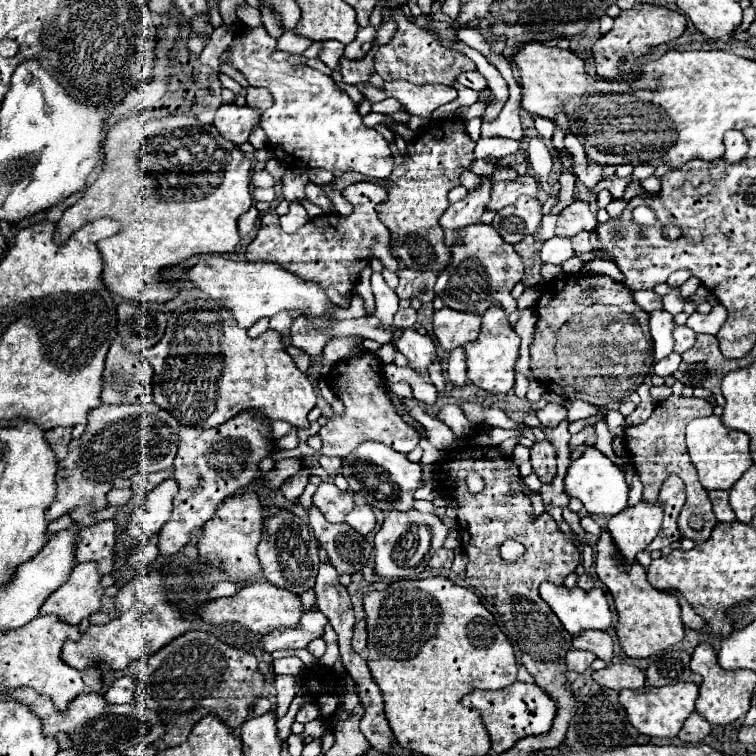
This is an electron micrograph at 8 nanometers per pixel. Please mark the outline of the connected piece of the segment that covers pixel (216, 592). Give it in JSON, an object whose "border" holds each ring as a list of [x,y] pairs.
{"border":[[[224,580],[224,582],[218,582],[218,584],[214,584],[214,586],[210,588],[208,598],[210,598],[210,600],[216,600],[216,598],[232,596],[232,594],[236,594],[236,584],[232,584],[232,582]]]}

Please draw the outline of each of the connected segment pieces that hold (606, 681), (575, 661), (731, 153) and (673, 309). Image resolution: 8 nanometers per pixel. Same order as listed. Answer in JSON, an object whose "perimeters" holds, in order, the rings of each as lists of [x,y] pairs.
{"perimeters":[[[[608,664],[604,670],[592,672],[592,680],[612,690],[642,688],[646,684],[644,672],[632,664]]],[[[568,650],[566,654],[566,666],[572,672],[582,674],[584,670],[588,670],[588,666],[596,660],[596,656],[592,656],[592,652],[584,652],[584,650]]],[[[728,130],[726,136],[724,136],[724,140],[726,140],[726,154],[724,154],[724,160],[728,160],[728,162],[736,162],[736,160],[740,160],[740,156],[746,154],[746,150],[748,150],[748,142],[744,140],[742,132]]],[[[666,294],[666,296],[662,296],[662,304],[663,308],[675,315],[683,311],[683,302],[680,298],[676,298],[674,294]]]]}

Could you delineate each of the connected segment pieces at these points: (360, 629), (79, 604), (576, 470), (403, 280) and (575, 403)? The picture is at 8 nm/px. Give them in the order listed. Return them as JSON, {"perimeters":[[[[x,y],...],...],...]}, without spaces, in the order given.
{"perimeters":[[[[358,620],[354,624],[354,638],[352,638],[352,648],[356,652],[364,652],[366,650],[366,620]]],[[[82,562],[76,564],[68,576],[68,580],[48,596],[48,600],[42,604],[40,614],[54,614],[58,620],[64,620],[66,624],[78,624],[80,620],[88,618],[92,612],[98,612],[100,608],[100,598],[104,594],[104,588],[100,586],[100,574],[96,572],[96,564],[92,562]]],[[[588,448],[578,460],[570,464],[564,478],[564,492],[570,498],[578,498],[590,514],[602,514],[602,516],[614,516],[616,512],[622,512],[628,500],[628,486],[624,474],[620,472],[618,466],[610,462],[610,458],[606,458],[596,448]]],[[[400,268],[398,272],[400,284],[396,286],[396,294],[400,298],[418,298],[422,304],[428,304],[434,300],[434,282],[436,276],[430,276],[430,272],[414,270],[414,268]]],[[[566,400],[566,410],[568,410],[570,422],[574,422],[574,420],[584,420],[584,418],[596,416],[600,412],[600,406],[594,406],[594,404],[588,404],[582,400],[572,400],[572,402]]]]}

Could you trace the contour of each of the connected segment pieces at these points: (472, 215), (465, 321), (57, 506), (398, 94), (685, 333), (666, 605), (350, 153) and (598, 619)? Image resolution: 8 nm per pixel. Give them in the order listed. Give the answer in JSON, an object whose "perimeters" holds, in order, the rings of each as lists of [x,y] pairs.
{"perimeters":[[[[482,178],[482,186],[474,192],[468,192],[468,196],[456,204],[450,204],[450,208],[442,214],[440,226],[444,230],[444,240],[446,246],[456,246],[462,244],[462,238],[458,234],[460,228],[466,228],[470,224],[476,224],[488,204],[488,188],[490,188],[490,178]]],[[[450,308],[434,312],[434,334],[446,352],[474,342],[478,338],[478,332],[480,316],[472,316],[472,312],[452,312]]],[[[72,440],[68,454],[58,462],[56,472],[56,498],[46,508],[46,520],[56,520],[76,508],[106,508],[106,494],[112,488],[108,482],[92,482],[82,476],[82,470],[76,466],[80,454],[80,440]]],[[[396,80],[396,82],[384,82],[384,88],[376,88],[370,82],[368,84],[358,84],[360,94],[370,100],[370,102],[380,102],[386,98],[396,98],[402,102],[402,106],[420,118],[430,118],[430,114],[442,106],[448,104],[456,98],[456,90],[450,86],[440,86],[440,84],[426,84],[426,86],[416,86],[406,80]]],[[[676,326],[674,328],[674,352],[678,354],[684,354],[686,350],[690,350],[694,346],[694,338],[696,338],[696,332],[690,330],[688,326]]],[[[602,532],[596,548],[596,574],[614,596],[614,606],[618,612],[616,634],[620,648],[628,658],[648,658],[664,648],[678,644],[684,638],[684,624],[680,620],[678,598],[652,588],[646,580],[644,566],[632,564],[630,570],[624,570],[624,562],[616,554],[616,548],[612,548],[608,532]]],[[[246,28],[220,56],[222,62],[230,62],[236,70],[240,70],[250,86],[270,90],[274,106],[262,112],[260,126],[268,136],[274,156],[286,168],[298,172],[324,168],[330,172],[358,172],[368,178],[386,180],[394,170],[394,158],[388,142],[374,128],[366,128],[362,124],[362,116],[348,94],[340,92],[330,76],[312,70],[306,64],[274,62],[274,50],[276,40],[268,36],[268,32],[262,28]]],[[[544,582],[540,584],[540,596],[572,636],[582,630],[606,630],[612,624],[612,612],[600,588],[584,592],[578,586],[566,588]]]]}

